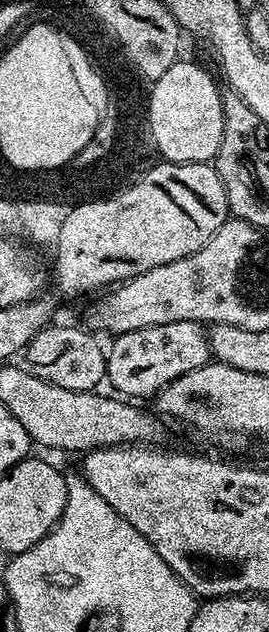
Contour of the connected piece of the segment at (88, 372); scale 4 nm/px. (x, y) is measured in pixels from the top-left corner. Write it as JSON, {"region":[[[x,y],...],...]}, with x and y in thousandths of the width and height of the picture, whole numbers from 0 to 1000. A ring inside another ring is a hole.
{"region":[[[186,511],[149,521],[108,540],[89,554],[104,582],[145,600],[175,606],[204,606],[204,612],[249,612],[249,619],[357,617],[372,603],[394,601],[390,573],[394,554],[357,540],[349,528],[327,519],[283,521],[271,514],[212,514]],[[346,532],[346,533],[342,533]]]}

